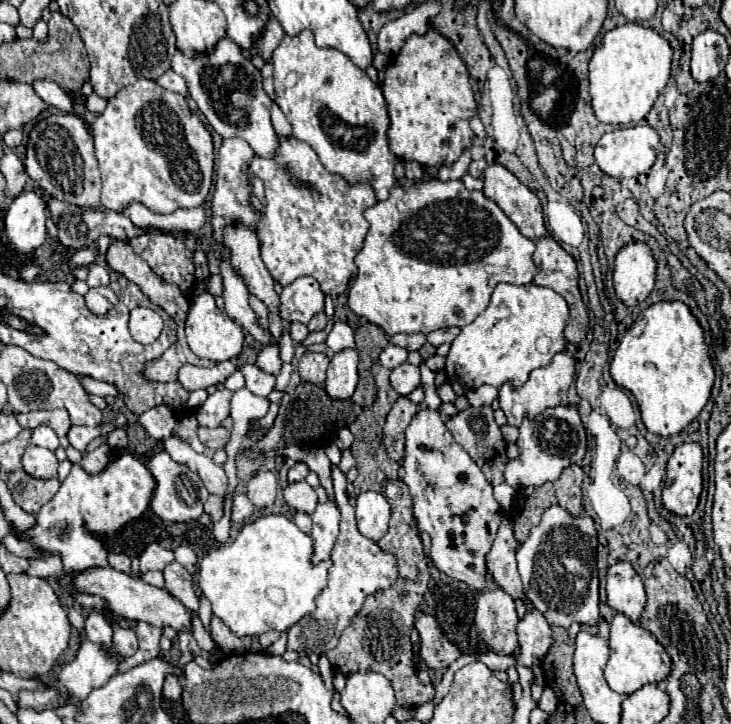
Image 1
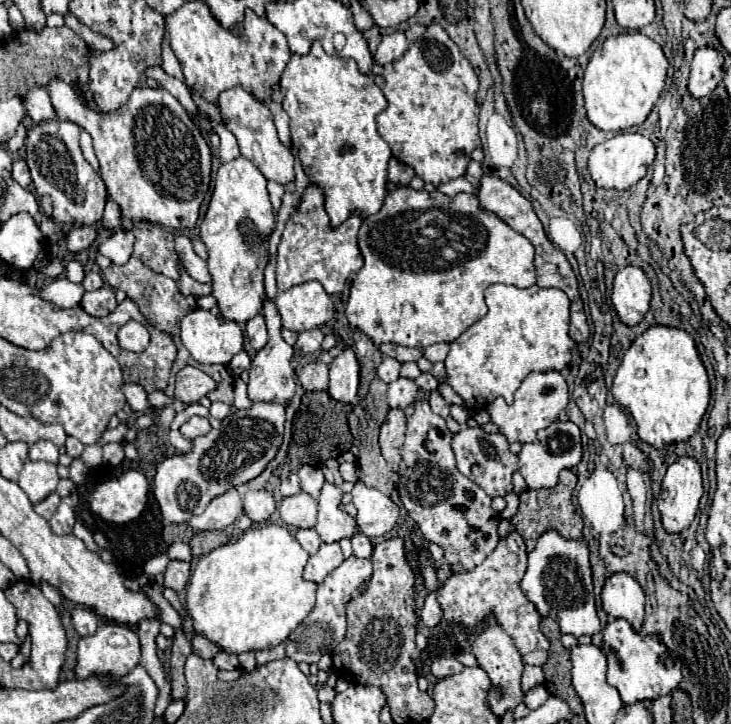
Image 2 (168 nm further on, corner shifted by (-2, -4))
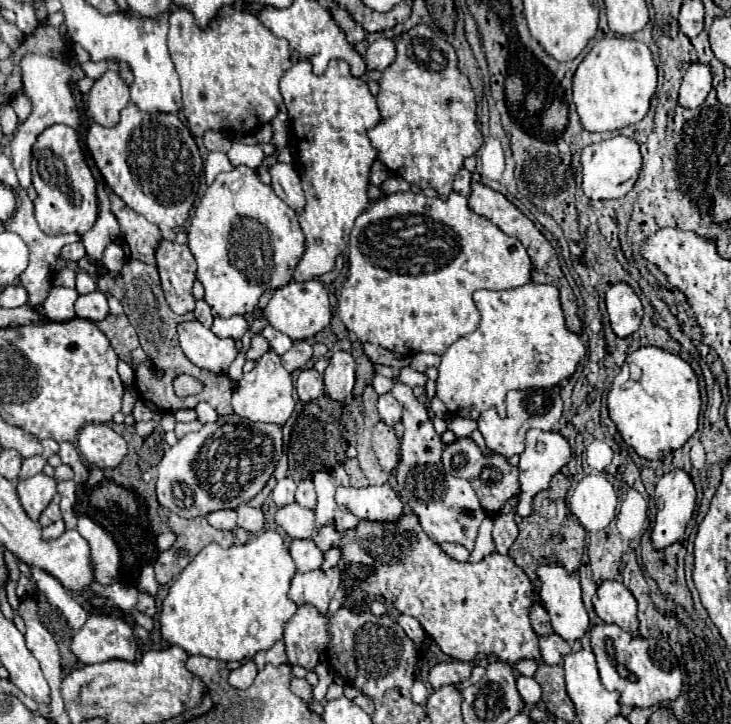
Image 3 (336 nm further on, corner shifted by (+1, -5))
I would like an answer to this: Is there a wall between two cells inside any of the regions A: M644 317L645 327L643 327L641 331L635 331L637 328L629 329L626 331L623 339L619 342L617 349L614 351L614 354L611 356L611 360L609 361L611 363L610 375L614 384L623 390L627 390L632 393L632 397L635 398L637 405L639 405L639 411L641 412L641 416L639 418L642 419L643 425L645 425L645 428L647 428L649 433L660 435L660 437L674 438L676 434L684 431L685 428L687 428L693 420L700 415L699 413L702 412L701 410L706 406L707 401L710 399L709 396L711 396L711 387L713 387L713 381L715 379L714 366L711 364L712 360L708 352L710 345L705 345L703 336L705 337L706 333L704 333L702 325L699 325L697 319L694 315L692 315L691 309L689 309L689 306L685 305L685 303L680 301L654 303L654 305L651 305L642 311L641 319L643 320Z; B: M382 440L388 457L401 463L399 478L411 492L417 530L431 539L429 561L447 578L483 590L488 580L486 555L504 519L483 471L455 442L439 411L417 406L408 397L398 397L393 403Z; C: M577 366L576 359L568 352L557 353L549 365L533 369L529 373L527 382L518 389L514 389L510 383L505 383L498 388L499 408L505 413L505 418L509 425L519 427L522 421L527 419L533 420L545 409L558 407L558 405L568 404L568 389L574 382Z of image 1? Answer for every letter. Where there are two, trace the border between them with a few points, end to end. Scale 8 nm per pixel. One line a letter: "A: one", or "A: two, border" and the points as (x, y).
A: one
B: two, border (419, 406), (404, 431), (404, 454), (401, 462)
C: one

